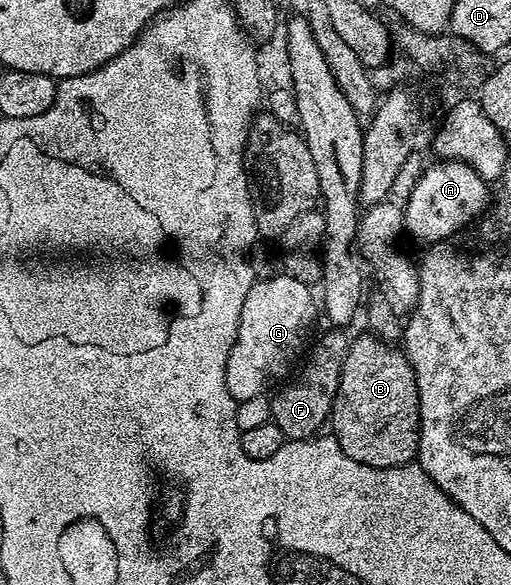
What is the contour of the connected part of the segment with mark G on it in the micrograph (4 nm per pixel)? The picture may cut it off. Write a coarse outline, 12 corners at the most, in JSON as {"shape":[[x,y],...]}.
{"shape":[[255,280],[225,363],[236,403],[303,354],[318,314],[309,284]]}

